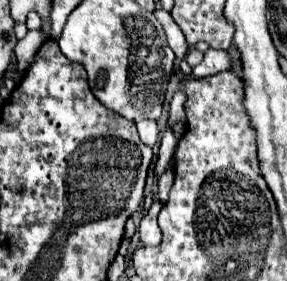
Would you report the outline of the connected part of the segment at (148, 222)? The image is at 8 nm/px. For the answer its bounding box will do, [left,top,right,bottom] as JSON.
[139,198,161,246]

